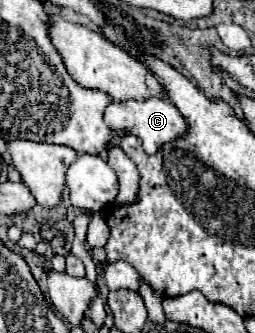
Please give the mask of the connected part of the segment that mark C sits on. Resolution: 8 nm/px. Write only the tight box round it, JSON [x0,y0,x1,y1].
[104,98,188,154]

